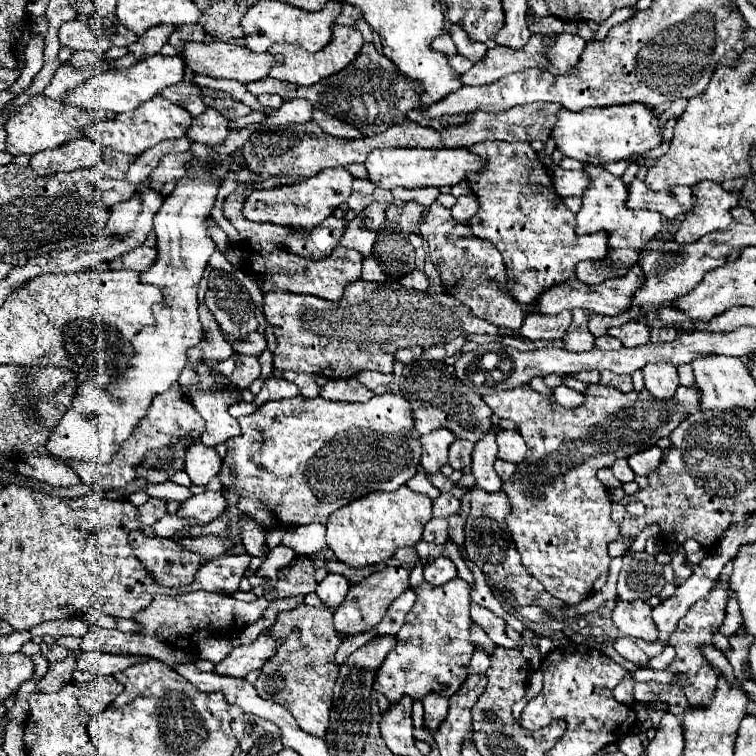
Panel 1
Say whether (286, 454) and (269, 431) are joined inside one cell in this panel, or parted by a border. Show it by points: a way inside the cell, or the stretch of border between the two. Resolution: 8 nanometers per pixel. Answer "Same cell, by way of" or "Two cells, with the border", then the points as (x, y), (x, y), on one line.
Same cell, by way of (280, 443)

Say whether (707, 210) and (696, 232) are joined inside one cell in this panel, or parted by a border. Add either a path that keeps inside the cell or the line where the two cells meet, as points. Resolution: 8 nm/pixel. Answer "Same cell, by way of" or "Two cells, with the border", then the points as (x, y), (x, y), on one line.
Same cell, by way of (704, 229)

